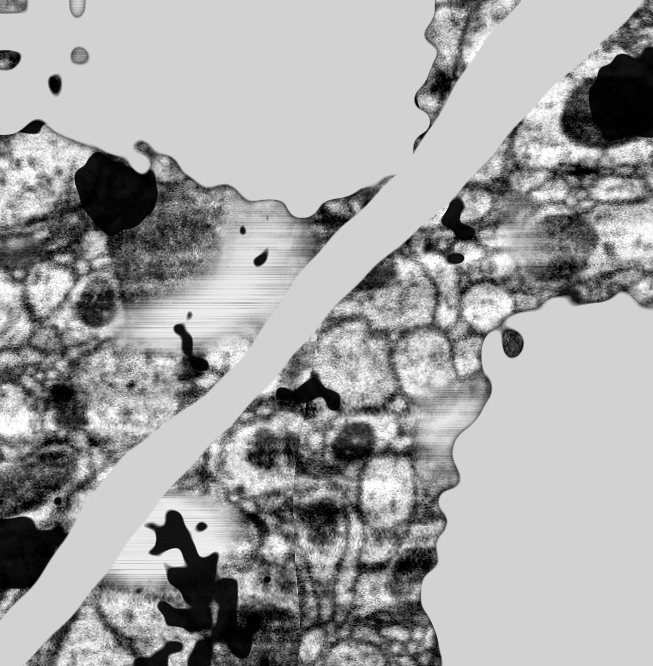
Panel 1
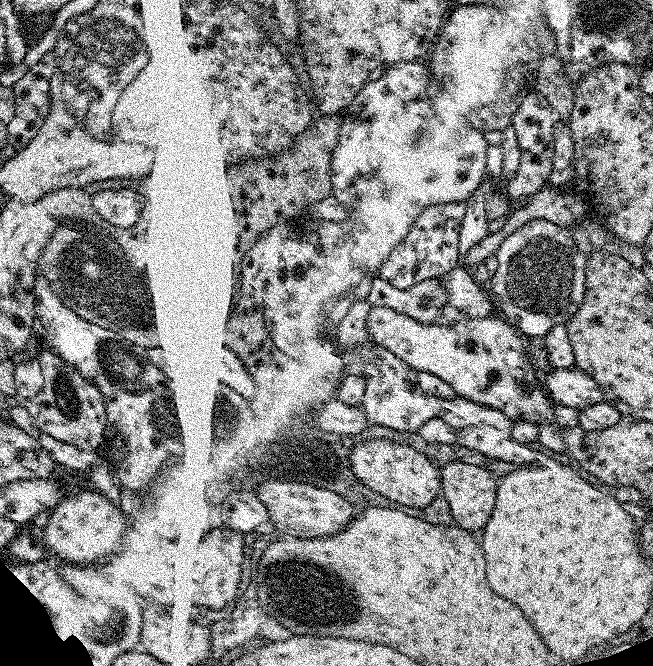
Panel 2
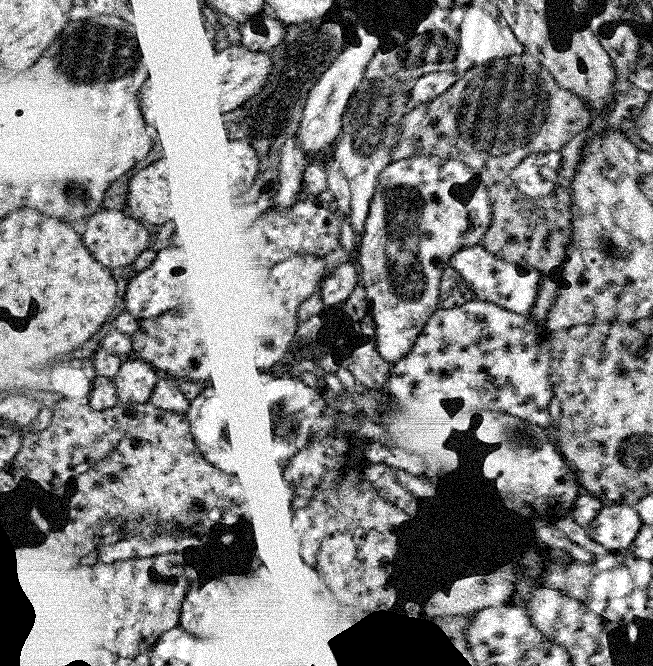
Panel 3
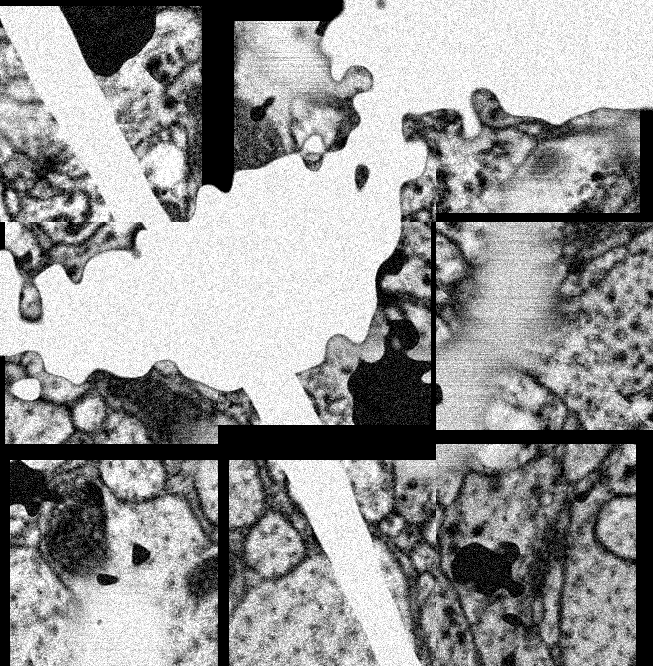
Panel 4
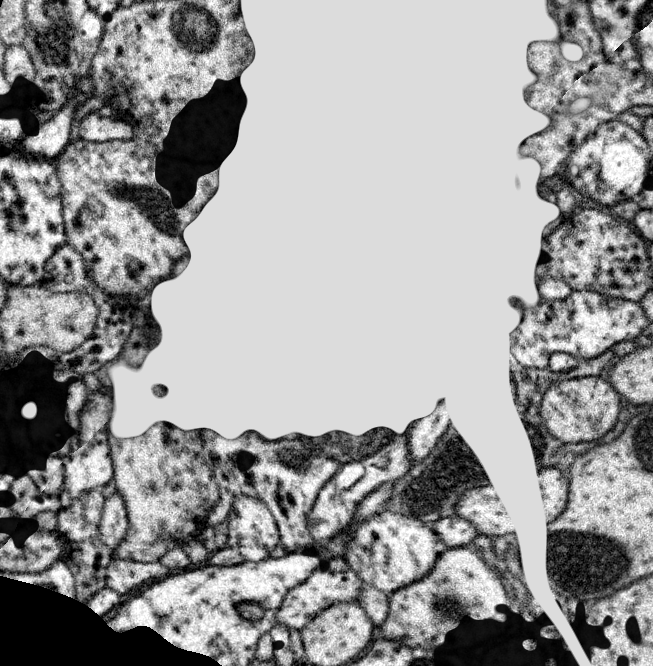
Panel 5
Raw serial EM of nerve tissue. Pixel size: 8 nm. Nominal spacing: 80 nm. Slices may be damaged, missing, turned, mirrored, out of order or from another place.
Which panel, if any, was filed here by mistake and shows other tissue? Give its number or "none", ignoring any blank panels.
1

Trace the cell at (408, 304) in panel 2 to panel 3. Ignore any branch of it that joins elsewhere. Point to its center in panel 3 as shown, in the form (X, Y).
(337, 289)

